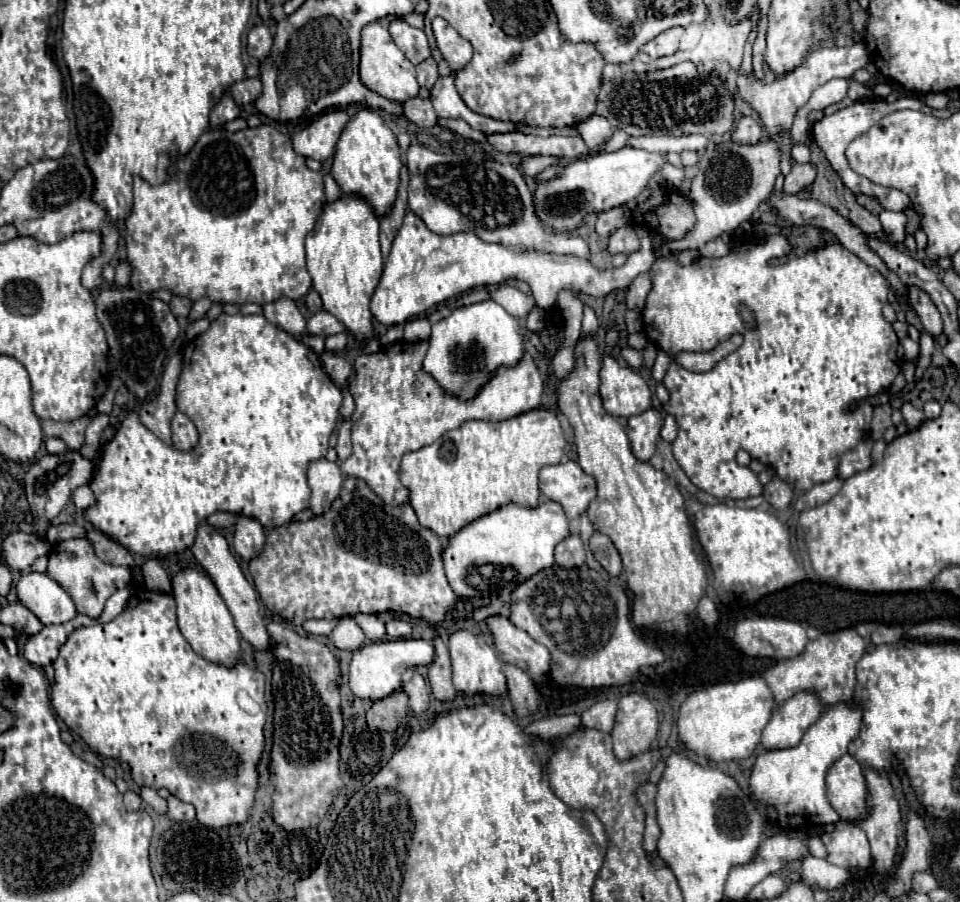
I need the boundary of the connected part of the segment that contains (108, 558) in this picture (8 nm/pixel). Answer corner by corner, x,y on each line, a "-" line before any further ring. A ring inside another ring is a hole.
87,527
87,539
91,541
93,549
95,549
95,555
105,561
105,563
111,563
111,565
125,565
125,567
135,567
135,561
131,557
131,553
117,545
113,539
109,539
107,535
103,535
101,531
93,529
93,527

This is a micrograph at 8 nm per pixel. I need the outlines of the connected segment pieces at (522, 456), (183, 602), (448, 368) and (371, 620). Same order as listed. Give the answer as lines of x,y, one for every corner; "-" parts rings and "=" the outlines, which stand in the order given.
533,409
499,423
465,421
461,427
447,431
435,443
407,453
401,461
401,481
411,491
411,505
417,511
419,523
425,529
431,529
441,541
447,541
465,525
507,503
515,503
519,507
537,507
541,497
537,475
541,467
561,461
563,447
565,437
561,423
555,413
545,409
=
195,569
179,571
173,577
173,597
177,601
179,629
183,637
189,641
189,645
193,647
193,651
199,653
203,659
223,667
237,665
241,661
239,631
213,581
203,571
195,571
=
487,299
463,305
433,325
429,349
423,359
423,371
429,373
451,397
469,401
499,367
515,367
521,361
525,353
525,339
527,335
523,333
519,321
499,303
=
357,613
353,615
355,623
365,631
369,641
379,641
385,635
385,625
381,623
381,619
377,615
365,615
365,613

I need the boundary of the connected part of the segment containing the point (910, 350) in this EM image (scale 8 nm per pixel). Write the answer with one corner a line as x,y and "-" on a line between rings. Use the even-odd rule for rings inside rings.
903,337
903,339
899,341
899,347
901,347
903,359
907,359
907,361
917,359
917,355
919,355
919,343
917,343
917,341
913,341
911,337

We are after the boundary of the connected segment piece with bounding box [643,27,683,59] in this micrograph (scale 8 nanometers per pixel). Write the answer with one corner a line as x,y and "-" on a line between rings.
671,27
671,29
663,31
661,35
657,35
653,41
649,41
649,43
643,47
643,51
645,51
649,57
653,57
653,59
663,57
663,55
673,55
673,53
677,51
677,47
679,47
679,37
681,37
681,33
683,33
683,27

